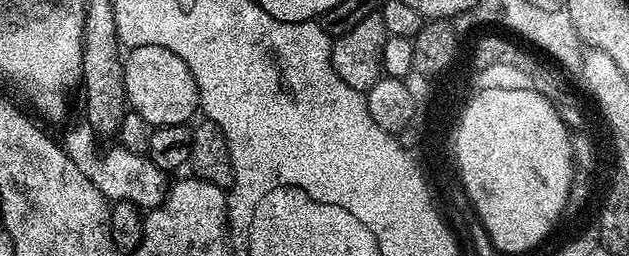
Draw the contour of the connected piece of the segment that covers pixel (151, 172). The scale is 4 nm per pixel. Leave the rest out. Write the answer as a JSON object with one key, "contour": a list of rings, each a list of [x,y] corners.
{"contour":[[[79,122],[65,134],[62,139],[62,147],[69,158],[76,163],[78,170],[98,186],[98,190],[109,202],[129,200],[141,210],[158,208],[170,187],[169,177],[147,155],[131,153],[121,146],[114,146],[104,157],[96,149],[98,136],[92,131],[91,126],[85,122]]]}

